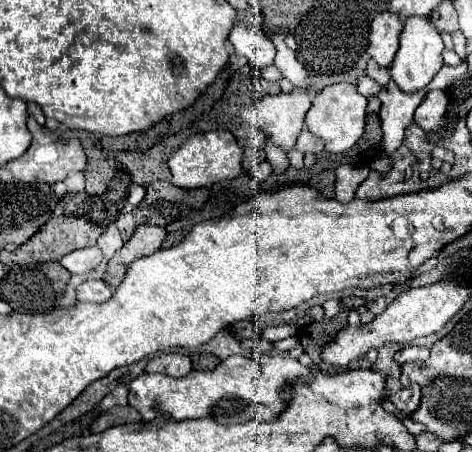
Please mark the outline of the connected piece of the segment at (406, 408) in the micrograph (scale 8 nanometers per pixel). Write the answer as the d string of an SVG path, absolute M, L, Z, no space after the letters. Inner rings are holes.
M412 384L412 386L408 386L408 388L402 388L402 390L398 390L396 394L392 394L390 396L390 402L402 412L402 414L406 414L406 416L410 416L414 410L418 410L418 406L420 406L420 386L418 384Z

